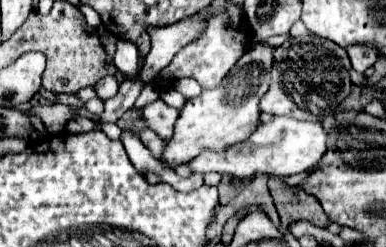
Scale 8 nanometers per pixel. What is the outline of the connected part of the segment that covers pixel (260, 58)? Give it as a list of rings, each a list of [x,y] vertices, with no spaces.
[[[265,42],[253,44],[253,48],[237,60],[237,64],[225,76],[219,88],[205,90],[197,98],[187,100],[177,118],[175,134],[169,140],[161,160],[167,162],[171,168],[175,168],[179,164],[185,164],[189,158],[195,158],[203,148],[225,150],[233,144],[245,142],[259,124],[261,114],[259,100],[263,98],[263,94],[269,90],[271,84],[273,52],[275,48]]]

